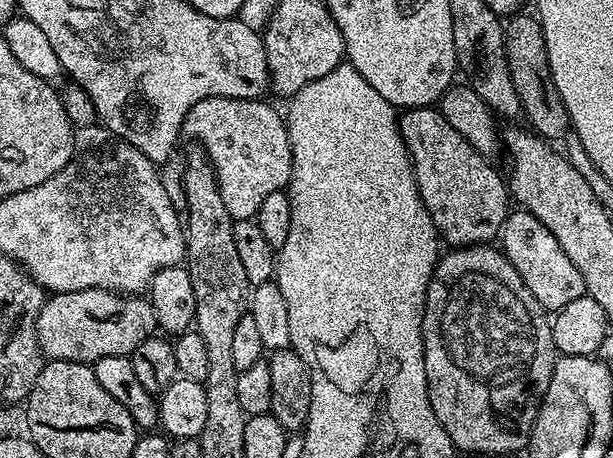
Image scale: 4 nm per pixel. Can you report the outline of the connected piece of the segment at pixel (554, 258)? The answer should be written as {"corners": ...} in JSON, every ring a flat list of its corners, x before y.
{"corners":[[525,211,507,212,506,222,502,225,500,234,500,248,505,253,508,263,516,267,516,275,524,279,524,287,532,291,532,295,541,303,547,311,563,309,572,299,580,299,586,296,584,279,572,259,564,255,564,247,556,243,556,235,536,219,536,215]]}

